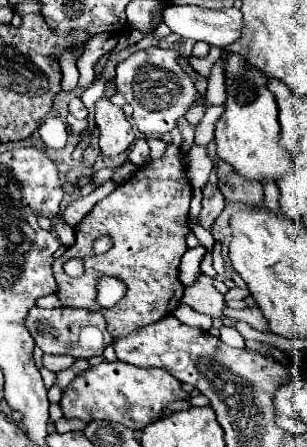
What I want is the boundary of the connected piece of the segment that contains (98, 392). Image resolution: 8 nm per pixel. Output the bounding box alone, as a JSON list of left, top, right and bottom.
[59,362,189,430]

